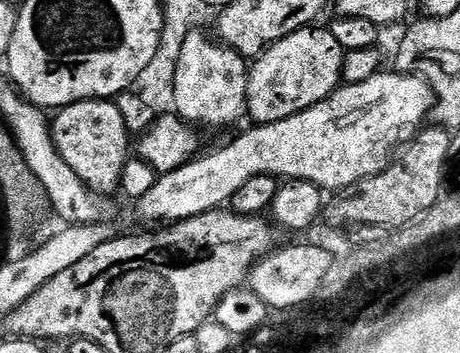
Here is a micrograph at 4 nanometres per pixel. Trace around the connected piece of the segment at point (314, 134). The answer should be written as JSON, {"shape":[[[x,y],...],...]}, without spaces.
{"shape":[[[378,72],[364,83],[340,85],[328,98],[313,104],[313,108],[305,108],[305,112],[297,112],[273,124],[252,125],[252,130],[237,135],[220,150],[196,156],[173,172],[158,175],[153,188],[137,201],[140,216],[151,222],[159,222],[155,224],[174,224],[184,222],[186,218],[201,216],[210,210],[218,210],[226,207],[233,192],[237,192],[237,188],[242,188],[248,180],[253,180],[253,176],[311,182],[324,192],[341,192],[346,186],[357,184],[369,176],[377,176],[392,161],[396,151],[419,133],[433,107],[431,88],[420,77],[390,73]]]}

